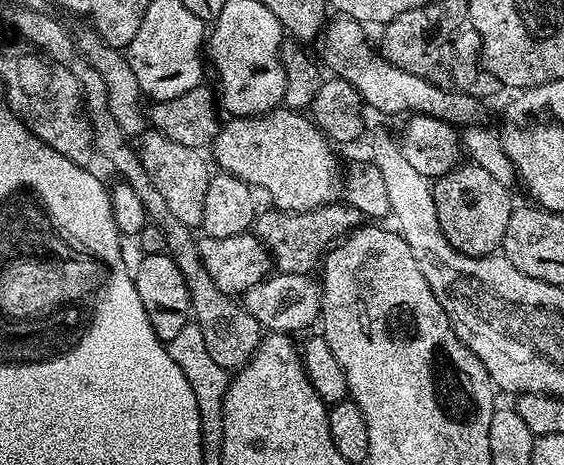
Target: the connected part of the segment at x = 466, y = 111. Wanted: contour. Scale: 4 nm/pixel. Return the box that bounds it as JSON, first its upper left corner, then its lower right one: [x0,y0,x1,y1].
[317,18,480,125]

